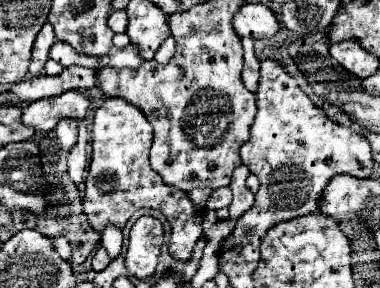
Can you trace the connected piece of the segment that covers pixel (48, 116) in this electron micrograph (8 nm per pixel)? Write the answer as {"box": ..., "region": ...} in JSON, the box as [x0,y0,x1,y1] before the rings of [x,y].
{"box":[22,93,90,131],"region":[[[62,93],[60,97],[40,99],[24,107],[22,121],[38,131],[52,131],[60,119],[82,119],[90,107],[84,93]]]}

